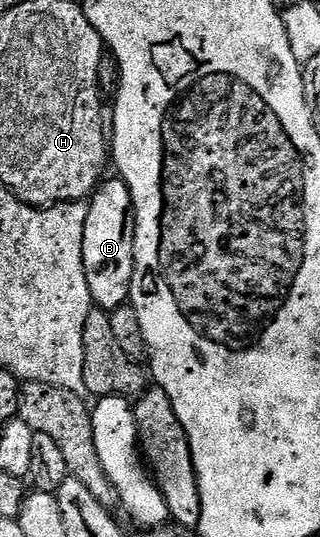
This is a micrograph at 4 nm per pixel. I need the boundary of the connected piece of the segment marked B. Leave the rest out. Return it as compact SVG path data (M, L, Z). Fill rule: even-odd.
M121 177L107 178L88 200L88 217L84 221L84 269L88 277L91 300L109 313L123 306L130 297L130 282L134 272L134 202L132 193Z

